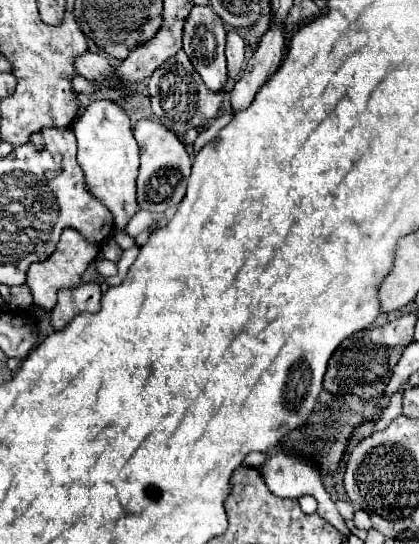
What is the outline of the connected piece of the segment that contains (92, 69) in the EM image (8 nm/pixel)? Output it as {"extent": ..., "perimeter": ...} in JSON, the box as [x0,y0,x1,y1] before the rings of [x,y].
{"extent":[73,51,113,81],"perimeter":[[[91,51],[77,55],[73,61],[73,67],[87,81],[107,81],[109,73],[113,71],[105,53],[91,53]]]}

